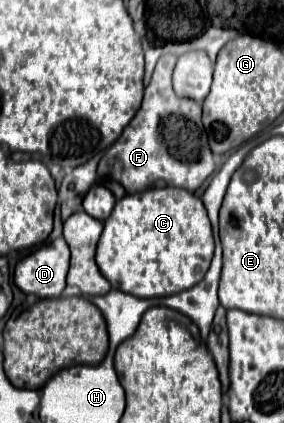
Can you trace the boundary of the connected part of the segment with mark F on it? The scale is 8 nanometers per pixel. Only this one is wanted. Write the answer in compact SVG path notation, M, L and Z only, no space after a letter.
M164 55L158 59L138 113L122 131L118 141L106 151L104 159L96 169L98 177L118 181L126 189L126 193L144 191L156 181L166 181L168 185L196 191L216 167L200 121L202 105L192 99L176 97L172 89L170 75L174 63L174 55Z

